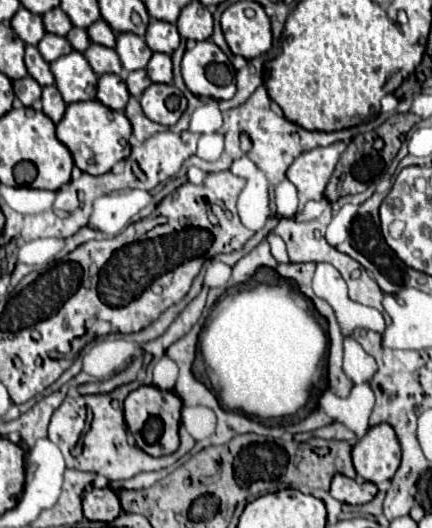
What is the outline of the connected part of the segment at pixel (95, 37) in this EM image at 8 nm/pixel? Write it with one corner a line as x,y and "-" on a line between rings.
104,20
94,22
86,32
88,32
88,36
94,44
100,44
100,46
106,46
106,48
116,46
116,34
112,32
112,28

